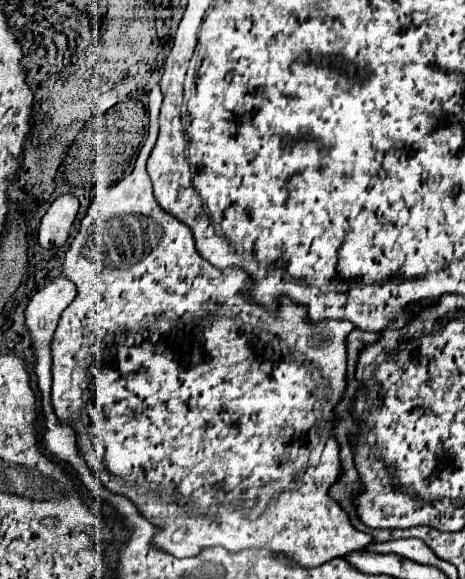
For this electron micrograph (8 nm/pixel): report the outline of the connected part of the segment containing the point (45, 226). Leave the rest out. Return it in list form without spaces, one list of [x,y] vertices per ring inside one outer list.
[[[71,193],[57,197],[39,225],[39,245],[45,249],[63,247],[79,211],[79,199]]]

